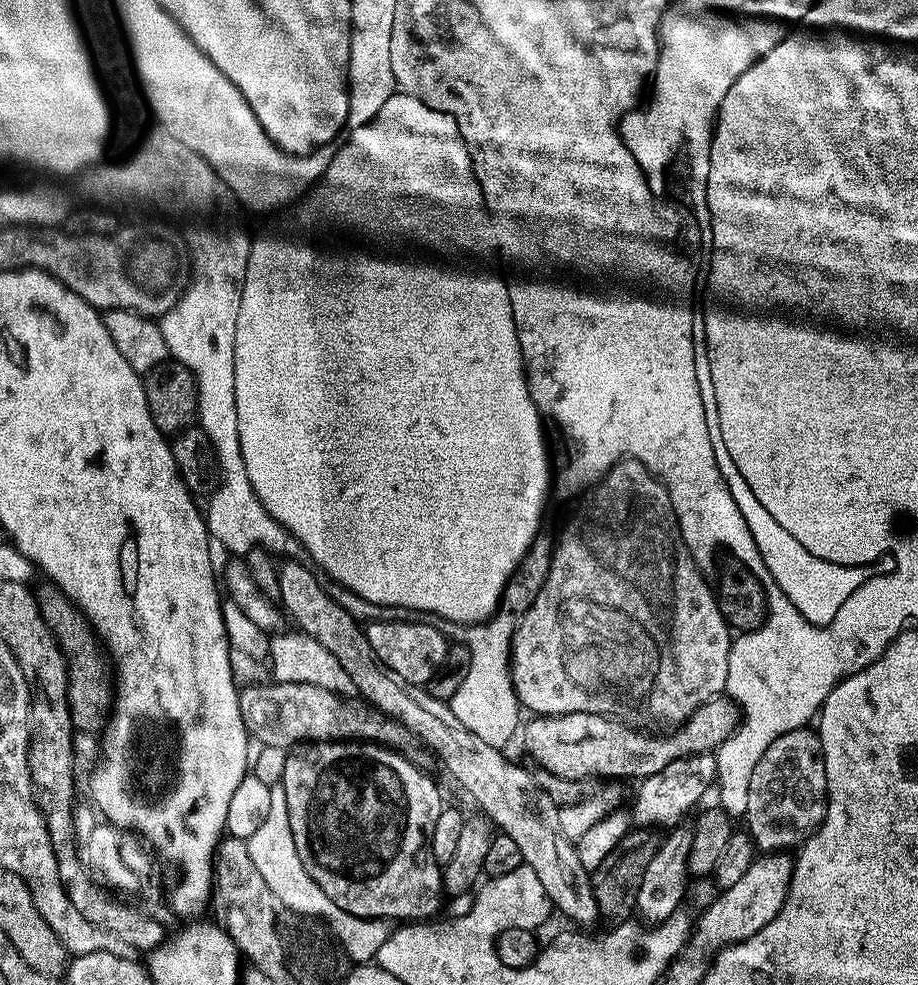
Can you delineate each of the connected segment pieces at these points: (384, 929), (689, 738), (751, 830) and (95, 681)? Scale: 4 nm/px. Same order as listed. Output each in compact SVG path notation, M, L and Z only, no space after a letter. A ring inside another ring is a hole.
M276 782L271 785L270 814L266 814L266 822L262 822L262 826L258 826L258 830L254 830L254 834L248 836L247 842L250 862L254 862L258 874L266 878L266 886L270 886L274 894L278 894L279 900L287 908L303 916L323 920L335 936L343 955L353 965L375 961L378 950L382 948L382 942L390 938L393 925L383 918L370 920L367 916L355 916L342 910L334 902L330 902L330 898L326 898L318 882L314 882L314 878L306 874L306 866L302 866L302 858L298 858L298 850L294 846L294 834L290 830L290 814L286 806L283 784Z
M717 698L706 702L698 710L694 710L694 714L679 728L667 733L667 734L649 734L644 730L637 730L632 727L631 724L624 723L623 720L617 720L610 716L599 716L598 714L586 714L585 712L571 712L565 716L536 716L532 718L532 721L525 723L522 728L524 732L524 748L533 756L537 761L535 762L539 767L546 769L550 774L558 774L558 778L570 778L571 780L586 780L589 778L597 778L596 776L608 776L604 778L620 778L616 776L625 776L628 780L633 782L639 782L644 779L645 776L650 774L658 774L658 770L666 770L666 766L670 762L674 762L678 758L683 756L696 756L699 752L711 752L715 753L722 742L726 742L726 738L730 738L732 732L737 731L738 725L742 719L742 713L738 707L737 701L732 698Z
M805 726L798 730L790 730L782 734L782 738L774 738L770 746L766 746L766 754L758 758L758 766L754 766L754 774L750 774L750 799L746 802L742 820L746 822L746 831L751 836L761 853L792 850L803 845L804 841L820 827L824 820L824 810L828 807L828 783L824 769L824 751L820 745L819 735Z
M51 582L43 583L38 586L35 585L34 588L36 605L46 622L46 626L52 631L52 636L55 638L56 644L62 650L64 661L68 667L68 709L70 710L72 727L77 733L99 733L112 711L112 701L114 699L114 672L110 667L109 657L106 655L106 649L100 637L92 629L92 624L88 621L88 615L57 584Z

